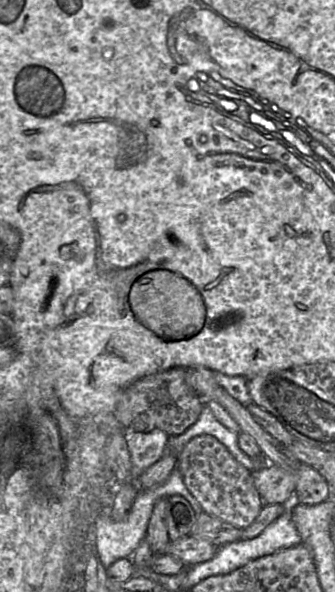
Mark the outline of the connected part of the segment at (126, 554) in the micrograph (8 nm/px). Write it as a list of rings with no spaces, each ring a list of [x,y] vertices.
[[[176,467],[162,484],[148,489],[138,489],[132,505],[123,520],[115,521],[111,517],[109,506],[102,508],[95,524],[94,549],[98,560],[105,569],[118,559],[131,558],[137,545],[144,539],[155,502],[170,495],[182,496],[190,504],[196,515],[203,512],[196,499],[186,488],[182,476]]]

